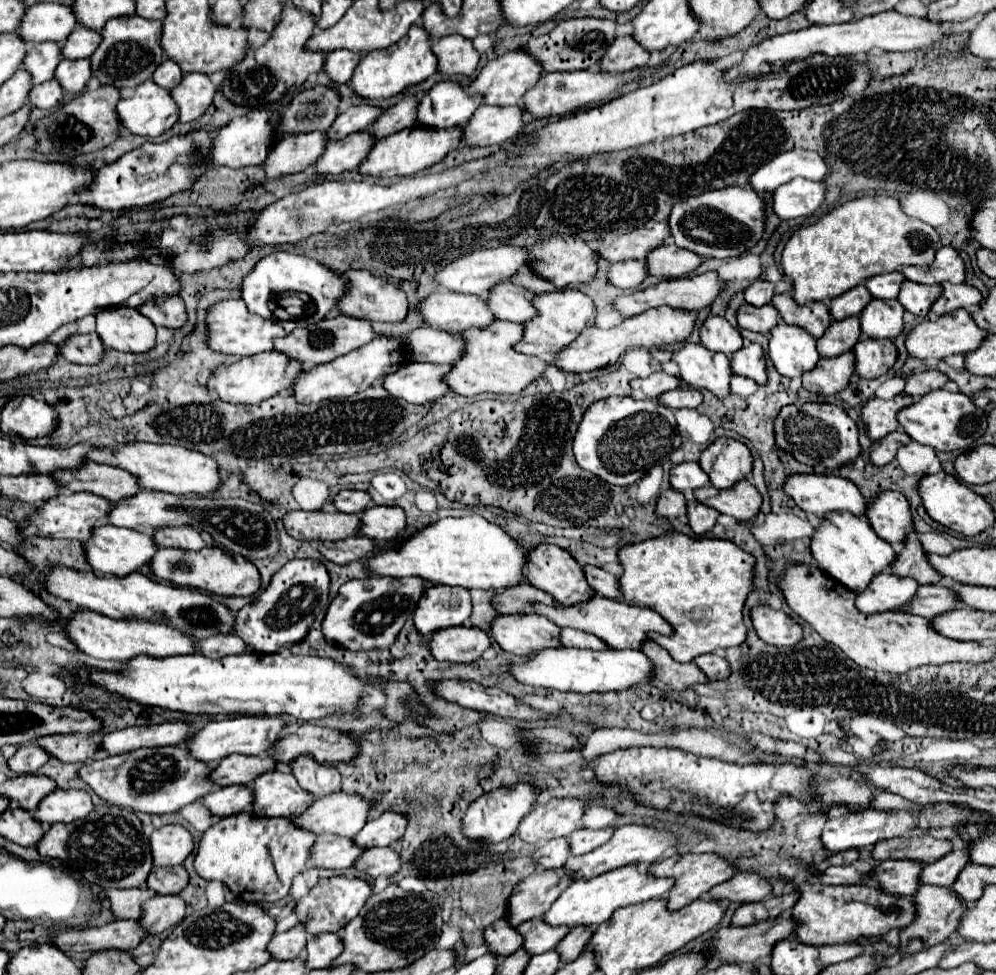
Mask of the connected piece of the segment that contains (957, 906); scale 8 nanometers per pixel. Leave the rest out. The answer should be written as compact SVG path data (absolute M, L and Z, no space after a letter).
M921 886L917 890L917 894L913 896L915 904L919 904L919 916L915 920L915 924L911 924L911 928L905 928L901 934L901 950L903 950L903 956L909 956L911 952L905 952L907 950L907 944L913 940L913 938L919 938L927 948L929 946L935 946L943 940L947 940L953 932L957 932L959 928L959 920L963 918L963 914L967 912L967 904L959 900L959 896L951 890L951 888L941 888L941 886Z

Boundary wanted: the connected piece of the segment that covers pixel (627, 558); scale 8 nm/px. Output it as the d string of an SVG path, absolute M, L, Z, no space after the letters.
M665 532L663 536L649 538L637 544L627 544L619 550L619 562L623 566L623 574L619 578L621 596L627 604L647 606L661 614L673 628L671 636L653 634L653 642L665 648L673 660L691 662L699 654L709 654L717 648L739 646L745 640L745 624L743 624L743 602L753 588L753 564L755 558L743 552L729 540L715 538L689 538L681 532Z

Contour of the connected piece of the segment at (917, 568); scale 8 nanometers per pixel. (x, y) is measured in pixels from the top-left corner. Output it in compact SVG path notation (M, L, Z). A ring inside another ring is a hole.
M915 530L907 532L907 538L903 540L903 550L897 554L897 558L891 564L891 572L897 576L911 576L917 582L929 582L937 584L941 580L939 572L927 564L925 552L921 548L921 542L917 540Z

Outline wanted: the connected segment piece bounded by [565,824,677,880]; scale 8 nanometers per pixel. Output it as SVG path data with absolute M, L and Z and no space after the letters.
M621 826L615 830L615 836L603 844L601 848L597 848L595 852L583 854L583 856L569 856L565 868L569 868L573 872L573 878L591 878L591 876L599 876L603 872L627 866L627 864L651 864L659 858L665 856L665 852L673 850L677 844L677 836L673 836L671 832L663 832L657 830L653 826Z

